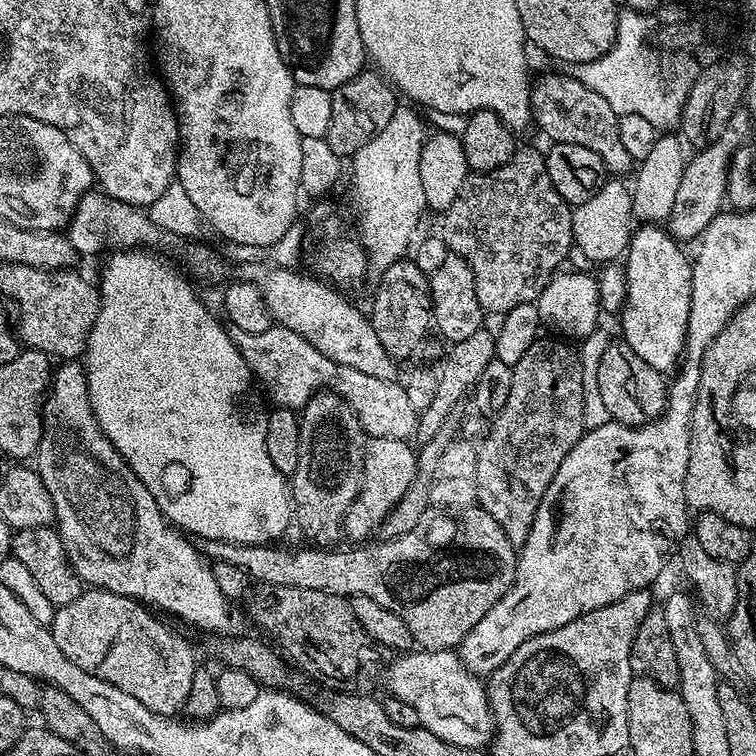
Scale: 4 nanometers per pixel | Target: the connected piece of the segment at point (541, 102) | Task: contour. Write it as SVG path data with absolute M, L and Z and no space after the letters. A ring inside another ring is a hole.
M561 74L561 76L544 76L540 81L535 81L535 83L532 84L532 119L535 127L540 127L541 130L549 136L549 141L557 144L577 144L578 146L587 146L590 150L594 150L594 154L598 154L598 158L602 158L602 162L607 166L609 173L622 174L618 172L629 171L628 173L631 173L633 171L634 161L632 156L630 154L626 154L626 150L622 147L622 138L618 135L618 122L620 121L620 117L616 116L613 107L606 102L605 98L602 98L601 94L595 93L594 90L583 85L582 82L575 80L574 77L567 74Z

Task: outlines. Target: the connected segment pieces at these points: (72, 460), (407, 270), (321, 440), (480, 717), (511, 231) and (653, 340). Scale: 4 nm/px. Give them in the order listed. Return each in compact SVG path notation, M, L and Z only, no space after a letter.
M64 362L53 371L52 383L42 401L44 429L36 448L34 467L42 478L50 498L54 502L56 518L54 527L60 533L62 546L72 563L72 569L80 575L85 585L105 588L119 596L138 600L149 609L161 608L177 616L184 624L193 624L200 632L228 634L232 628L232 616L228 613L228 600L220 589L213 565L203 551L196 548L187 535L181 534L165 520L154 494L142 486L142 482L130 470L128 463L114 450L110 438L102 434L98 418L90 406L88 374L80 362Z
M401 258L396 260L386 269L379 273L380 281L376 284L376 293L372 296L372 312L370 319L374 326L374 334L378 334L378 342L382 342L386 354L390 354L397 362L408 360L420 348L420 343L424 340L428 328L433 327L432 323L432 295L428 285L429 273L423 272L416 265L415 259Z
M317 394L312 396L299 413L299 418L300 441L298 442L298 466L290 477L290 499L294 505L294 520L297 525L300 523L300 528L304 531L305 538L308 539L305 541L311 542L316 546L332 546L335 545L332 543L334 543L336 539L341 539L346 514L364 484L364 446L366 443L366 433L364 427L358 422L358 418L354 414L352 407L344 401L343 396L337 396L335 394Z
M413 650L393 660L396 661L386 668L391 695L414 706L420 719L419 727L428 728L430 734L438 734L438 738L459 748L484 750L491 745L496 720L492 716L485 681L471 672L455 651Z
M520 150L517 151L510 162L506 162L494 170L468 175L462 190L458 190L458 198L454 198L454 202L450 205L450 210L446 210L442 214L442 220L444 220L442 235L449 253L453 256L462 257L470 266L470 270L474 270L474 290L478 290L478 302L484 307L485 313L492 314L492 312L497 312L497 314L503 314L514 310L514 306L522 306L538 300L544 287L557 274L558 269L561 267L559 264L567 258L568 251L573 251L574 243L571 226L573 209L573 205L567 204L562 198L562 194L558 194L558 190L552 185L550 174L548 173L548 162L543 151L524 152L524 150Z
M646 224L632 233L626 253L628 296L619 313L622 339L654 370L671 373L684 355L686 326L690 318L692 266L690 256L663 227Z

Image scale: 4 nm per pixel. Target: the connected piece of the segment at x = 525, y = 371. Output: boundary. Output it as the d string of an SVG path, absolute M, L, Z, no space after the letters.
M541 338L522 354L517 364L512 365L514 382L510 386L510 398L506 406L496 416L491 417L490 427L483 437L484 445L478 448L478 494L479 507L486 511L502 526L508 541L514 546L523 546L536 521L538 506L554 478L558 466L574 450L574 446L584 437L584 387L580 365L580 353L575 347L563 344L560 340Z

